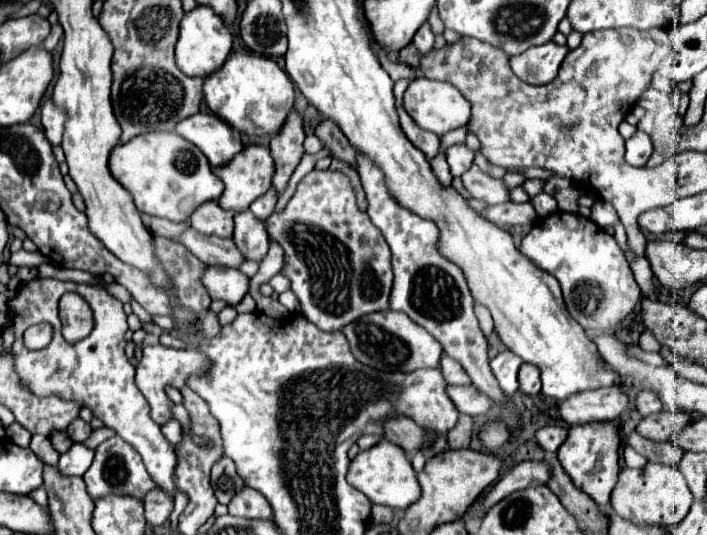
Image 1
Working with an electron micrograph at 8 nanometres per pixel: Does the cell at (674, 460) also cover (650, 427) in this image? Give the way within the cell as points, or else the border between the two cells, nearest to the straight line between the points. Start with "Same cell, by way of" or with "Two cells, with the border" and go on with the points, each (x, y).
Two cells, with the border (635, 431), (640, 436), (643, 436), (645, 439), (654, 442), (671, 441)

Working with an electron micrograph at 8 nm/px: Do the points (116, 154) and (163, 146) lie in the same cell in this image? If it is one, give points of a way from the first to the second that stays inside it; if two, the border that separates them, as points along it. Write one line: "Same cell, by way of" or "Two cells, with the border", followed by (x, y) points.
Same cell, by way of (140, 149)

